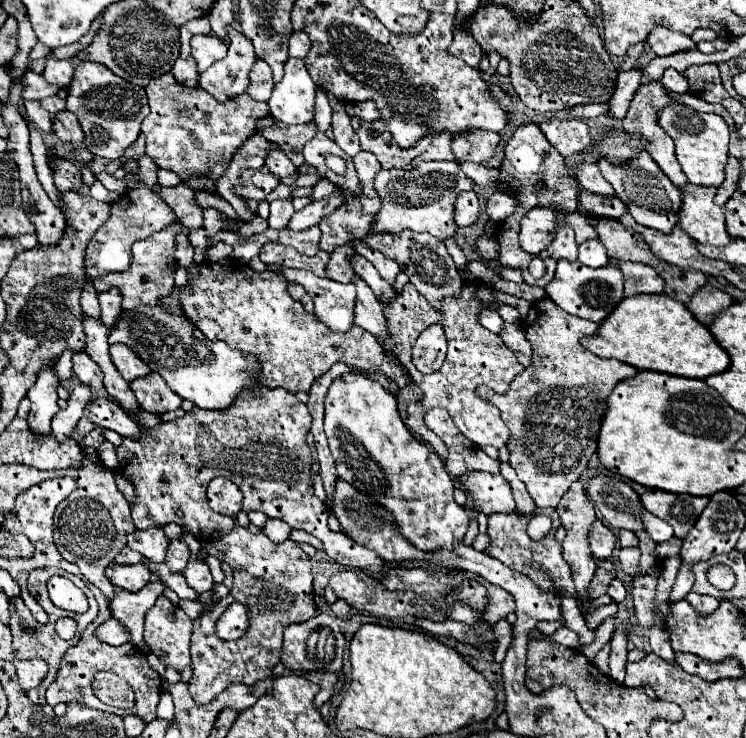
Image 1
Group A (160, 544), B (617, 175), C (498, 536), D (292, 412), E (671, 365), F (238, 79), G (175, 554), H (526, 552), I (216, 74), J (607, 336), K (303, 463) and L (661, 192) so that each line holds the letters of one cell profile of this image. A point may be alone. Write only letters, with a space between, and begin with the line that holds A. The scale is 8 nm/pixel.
A
B L
C H
D K
E J
F I
G

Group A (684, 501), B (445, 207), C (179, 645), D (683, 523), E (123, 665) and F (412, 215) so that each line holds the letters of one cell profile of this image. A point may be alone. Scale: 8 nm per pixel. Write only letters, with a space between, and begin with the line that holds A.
A D
B F
C
E

